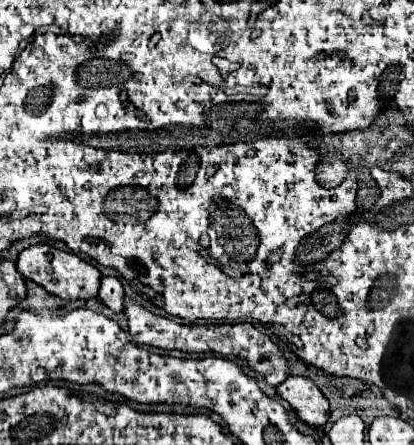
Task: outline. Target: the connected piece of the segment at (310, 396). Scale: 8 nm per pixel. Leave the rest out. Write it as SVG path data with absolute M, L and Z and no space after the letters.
M290 375L280 387L278 395L290 403L296 415L308 425L324 425L330 415L328 399L316 387L316 383L302 375Z

